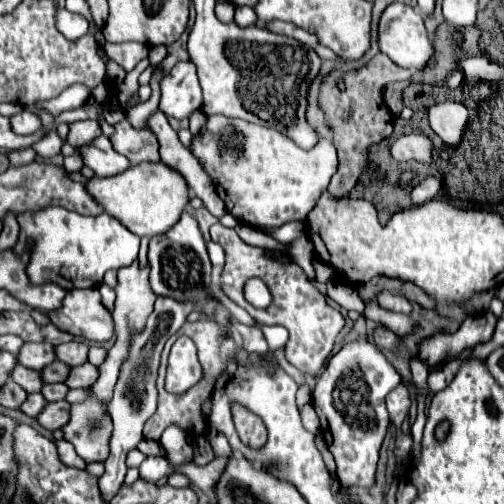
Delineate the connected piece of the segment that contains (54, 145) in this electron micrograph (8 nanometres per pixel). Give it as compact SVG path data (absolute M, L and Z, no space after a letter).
M51 131L51 133L45 135L39 143L33 145L37 157L41 157L41 159L49 159L49 157L57 155L57 153L61 151L61 147L63 147L63 141L59 139L59 135L57 135L55 131Z

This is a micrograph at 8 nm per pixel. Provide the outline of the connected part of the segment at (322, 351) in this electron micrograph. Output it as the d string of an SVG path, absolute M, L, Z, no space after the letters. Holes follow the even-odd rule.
M215 223L211 227L211 239L215 243L219 243L225 253L227 253L227 263L225 269L221 273L221 289L223 293L235 301L239 307L243 307L257 323L261 325L283 325L289 331L289 341L287 341L287 349L285 349L285 359L295 365L297 369L301 369L305 375L315 377L325 359L329 357L335 337L343 327L343 317L337 309L329 307L327 297L321 295L307 279L307 275L303 273L303 269L299 265L293 263L277 263L273 261L265 249L261 247L251 247L247 243L243 243L239 239L239 235L235 233L235 229L227 229L221 223ZM251 277L261 277L273 295L273 303L267 309L255 309L251 307L245 299L243 299L243 283Z

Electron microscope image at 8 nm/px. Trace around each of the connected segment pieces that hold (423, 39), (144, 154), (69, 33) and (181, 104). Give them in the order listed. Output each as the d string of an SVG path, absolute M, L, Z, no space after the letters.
M395 1L381 13L377 35L379 35L379 51L385 53L399 67L419 71L421 67L425 67L425 61L429 61L429 57L433 55L433 45L425 31L421 13L405 3Z
M127 119L115 125L115 135L111 137L113 147L129 159L131 165L139 165L143 161L161 161L159 159L159 141L153 133L135 129Z
M63 7L57 9L55 27L69 41L75 41L75 39L79 39L79 37L89 33L89 23L81 15L75 15L75 13L71 13L71 11L63 9Z
M181 61L161 79L159 109L167 117L185 119L199 107L201 107L201 87L197 81L195 65L191 61Z

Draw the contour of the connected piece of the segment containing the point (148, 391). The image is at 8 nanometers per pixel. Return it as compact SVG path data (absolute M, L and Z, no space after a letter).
M157 297L155 301L155 311L147 319L147 327L143 333L137 333L133 337L133 347L129 349L129 361L121 367L121 377L115 385L115 395L109 401L109 415L113 419L113 437L111 437L111 455L105 461L105 473L99 477L99 489L103 501L111 501L119 487L123 485L125 473L127 473L127 451L135 449L137 443L143 439L143 423L155 413L157 409L157 389L155 389L155 379L157 379L157 369L159 369L159 359L161 359L161 349L165 341L179 331L179 327L185 323L187 315L193 311L193 303L185 301L175 301L171 297Z

